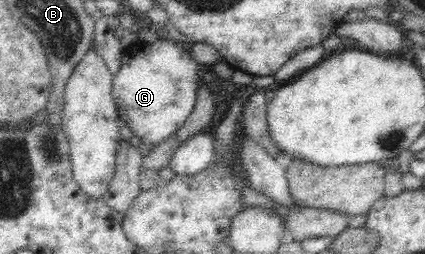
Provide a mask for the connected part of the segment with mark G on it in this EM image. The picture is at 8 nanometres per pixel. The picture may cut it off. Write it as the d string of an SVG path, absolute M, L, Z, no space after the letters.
M174 40L143 43L141 55L138 49L121 56L120 68L112 79L112 95L122 125L130 127L141 143L155 147L183 127L193 111L200 84L198 63L186 44Z

